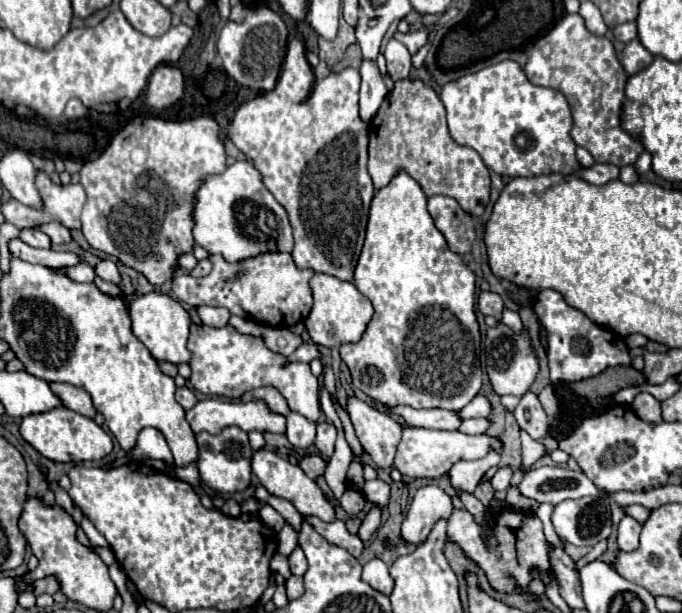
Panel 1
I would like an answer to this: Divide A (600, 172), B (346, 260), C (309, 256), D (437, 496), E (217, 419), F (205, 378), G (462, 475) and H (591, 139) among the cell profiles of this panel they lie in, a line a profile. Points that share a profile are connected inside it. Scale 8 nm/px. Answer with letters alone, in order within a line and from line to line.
A
B C
D
E
F
G
H

